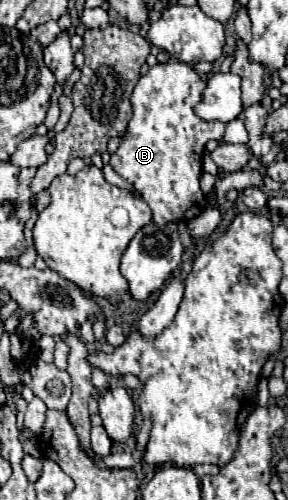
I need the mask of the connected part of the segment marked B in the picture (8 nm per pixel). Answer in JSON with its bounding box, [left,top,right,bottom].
[109,61,225,227]

